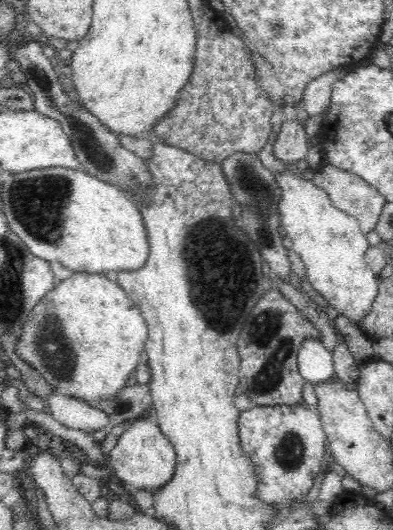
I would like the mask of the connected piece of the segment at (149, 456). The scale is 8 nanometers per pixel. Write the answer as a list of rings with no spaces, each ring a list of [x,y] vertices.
[[[153,416],[140,417],[134,422],[128,422],[126,431],[120,435],[118,443],[109,453],[109,465],[114,474],[113,482],[128,492],[133,489],[143,489],[144,491],[158,491],[164,483],[168,483],[173,477],[176,469],[176,452],[172,444],[154,422]]]

